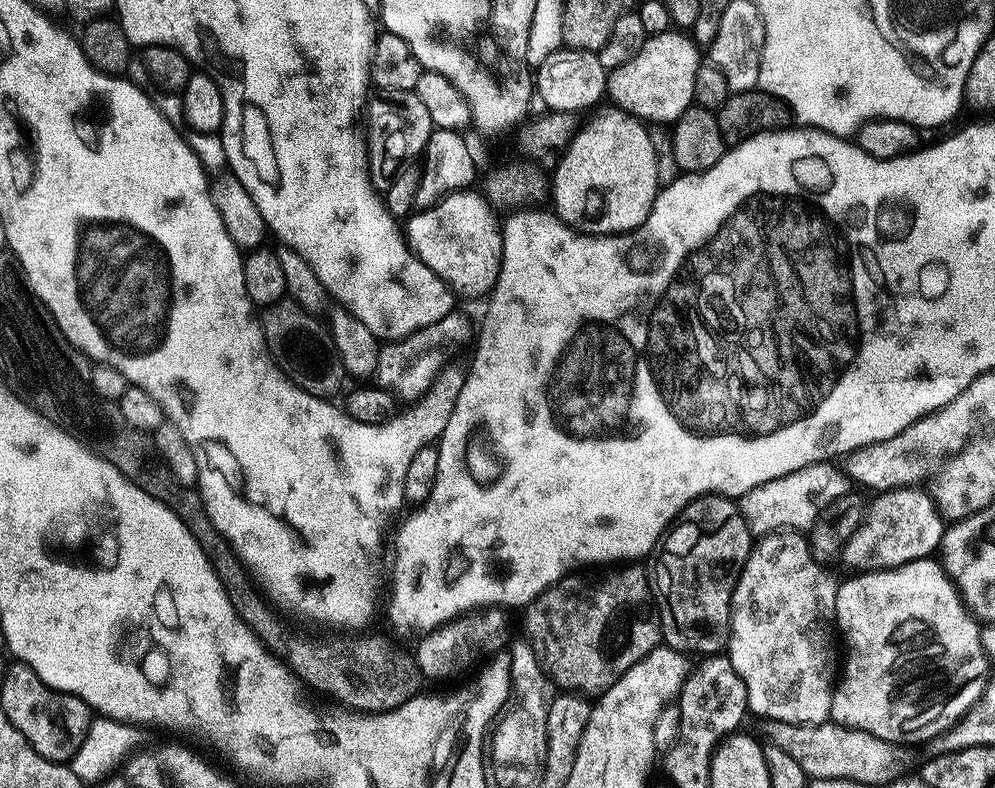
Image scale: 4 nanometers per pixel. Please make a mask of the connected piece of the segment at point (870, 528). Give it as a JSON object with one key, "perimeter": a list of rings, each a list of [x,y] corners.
{"perimeter":[[[916,486],[894,488],[891,492],[879,493],[875,499],[864,521],[861,519],[856,529],[843,541],[844,564],[852,568],[848,570],[880,572],[884,568],[897,568],[906,562],[931,557],[939,549],[946,521],[927,491]]]}

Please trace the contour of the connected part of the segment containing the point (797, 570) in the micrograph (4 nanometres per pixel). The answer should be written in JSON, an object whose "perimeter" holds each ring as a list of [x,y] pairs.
{"perimeter":[[[781,530],[769,532],[767,536],[761,536],[752,545],[752,552],[746,558],[746,562],[740,571],[738,582],[734,586],[732,595],[732,630],[728,634],[726,655],[728,661],[734,666],[734,670],[742,678],[748,695],[748,710],[754,717],[765,716],[768,722],[777,724],[823,724],[832,715],[832,690],[834,687],[834,672],[832,676],[832,654],[818,640],[818,622],[835,617],[836,614],[836,589],[838,580],[830,576],[826,569],[812,557],[812,548],[803,531]]]}

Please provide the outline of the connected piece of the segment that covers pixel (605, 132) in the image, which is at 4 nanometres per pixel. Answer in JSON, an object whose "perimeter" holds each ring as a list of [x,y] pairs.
{"perimeter":[[[611,106],[605,112],[597,111],[592,121],[577,131],[556,164],[556,173],[550,176],[550,201],[560,221],[575,228],[581,234],[594,236],[618,236],[641,228],[656,201],[656,193],[662,185],[658,182],[658,162],[654,158],[654,146],[645,121],[625,112],[619,106]]]}

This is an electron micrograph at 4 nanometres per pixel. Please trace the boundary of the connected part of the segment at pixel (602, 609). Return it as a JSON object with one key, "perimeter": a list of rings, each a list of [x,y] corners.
{"perimeter":[[[616,566],[597,580],[580,576],[584,574],[563,576],[523,609],[523,635],[557,689],[599,697],[661,643],[654,588],[649,573],[636,567]]]}

